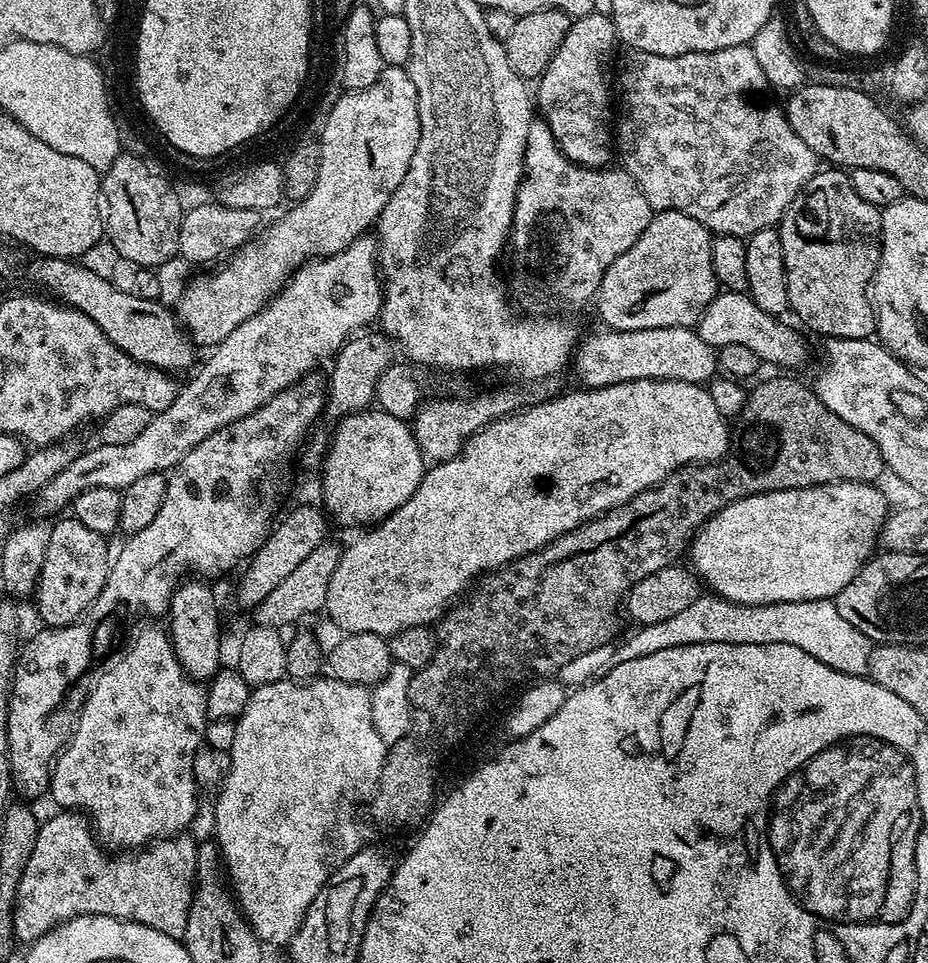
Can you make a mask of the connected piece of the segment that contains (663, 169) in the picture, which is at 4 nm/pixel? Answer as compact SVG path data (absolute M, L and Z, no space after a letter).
M746 44L726 46L722 50L713 52L691 52L681 56L663 56L649 52L627 53L624 60L624 69L618 72L618 104L620 100L620 132L618 128L618 156L621 156L622 167L638 182L638 186L646 194L646 202L654 210L662 212L681 212L708 227L709 232L721 236L739 236L747 238L758 230L776 228L784 216L784 211L794 202L794 198L807 186L810 178L818 170L818 157L790 126L785 109L768 101L770 85L766 75L762 72L754 50Z

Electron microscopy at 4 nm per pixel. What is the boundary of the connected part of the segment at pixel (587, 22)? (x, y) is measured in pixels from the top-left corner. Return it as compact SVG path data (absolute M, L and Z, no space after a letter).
M592 11L585 16L573 19L566 38L562 38L562 46L549 62L544 75L539 77L540 89L535 89L534 96L537 101L544 103L544 116L548 119L548 128L552 131L555 143L561 152L581 168L593 170L602 169L614 156L614 132L608 129L608 103L614 100L614 68L612 72L612 59L616 56L616 24L611 15L603 12Z

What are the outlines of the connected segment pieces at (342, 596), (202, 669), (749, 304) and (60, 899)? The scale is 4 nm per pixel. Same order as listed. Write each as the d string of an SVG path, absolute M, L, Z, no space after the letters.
M632 380L622 381L614 385L606 385L604 388L589 388L585 387L582 392L568 392L565 396L556 396L553 400L544 400L541 404L536 404L533 408L525 407L523 410L517 410L501 419L492 421L487 427L483 428L481 432L477 432L471 440L468 441L463 453L455 456L452 460L441 460L433 463L431 467L425 471L422 482L420 483L420 489L413 494L408 501L404 503L398 510L394 510L391 514L382 521L379 521L375 526L369 527L365 536L360 536L356 540L356 544L352 544L349 548L345 547L340 554L340 561L337 564L337 568L334 570L333 577L330 578L329 590L328 590L328 602L326 607L326 615L341 628L340 632L347 634L352 632L370 631L373 634L378 634L385 638L391 638L396 633L402 631L404 628L413 628L419 624L427 624L429 626L435 625L439 621L440 617L444 615L446 609L457 598L465 595L464 587L471 582L475 576L480 576L483 572L492 572L495 568L500 568L503 564L511 565L513 562L520 559L522 556L529 556L531 552L538 551L539 548L544 548L551 540L558 539L559 536L565 536L568 532L572 532L581 524L586 524L590 520L595 520L597 516L603 516L605 512L620 508L626 502L630 502L638 495L639 492L644 492L647 488L655 488L657 484L660 484L666 479L671 472L675 472L677 468L681 466L700 466L705 462L715 462L723 460L730 451L730 440L728 444L728 424L729 421L718 410L718 406L714 406L714 398L710 398L707 387L699 384L691 384L688 381L678 380Z
M204 578L181 580L180 585L174 590L166 613L172 648L176 651L176 657L180 659L180 665L192 679L201 682L211 681L222 668L220 664L220 608L216 605L216 596L208 584L211 583Z
M724 290L717 293L710 306L703 312L696 331L704 342L716 350L724 345L740 345L749 347L759 356L761 363L800 366L808 356L806 342L784 322L762 310L747 292Z
M60 810L57 813L57 816L52 816L39 825L33 853L18 882L16 912L13 914L17 941L31 942L47 934L56 925L73 920L75 916L93 915L132 920L135 924L144 924L167 936L182 938L186 934L186 922L190 922L190 906L198 883L197 841L184 836L188 834L173 834L149 843L135 854L107 856L100 849L99 842L92 837L87 822L83 820L85 817L79 811Z

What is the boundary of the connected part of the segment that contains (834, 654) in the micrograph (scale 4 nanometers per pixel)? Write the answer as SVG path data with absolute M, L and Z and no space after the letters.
M702 594L697 600L690 602L686 610L678 610L674 618L666 618L666 622L645 624L635 630L637 632L624 644L622 656L625 660L633 660L646 654L658 654L658 650L683 644L793 644L834 670L851 676L864 676L868 671L870 654L874 647L873 641L868 640L866 634L858 631L846 618L842 618L831 599L799 600L785 604L736 604L715 594Z

